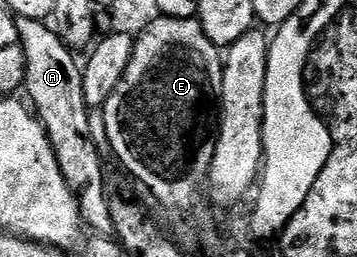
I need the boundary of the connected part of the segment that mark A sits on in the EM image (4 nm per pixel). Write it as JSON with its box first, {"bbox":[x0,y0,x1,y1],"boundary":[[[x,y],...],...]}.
{"bbox":[16,17,116,239],"boundary":[[[16,17],[19,43],[26,56],[25,94],[33,102],[36,117],[43,125],[67,187],[78,200],[84,225],[96,237],[116,239],[116,229],[109,212],[109,194],[105,192],[105,176],[99,158],[100,150],[92,140],[92,117],[84,100],[82,65],[56,31],[42,19]]]}

